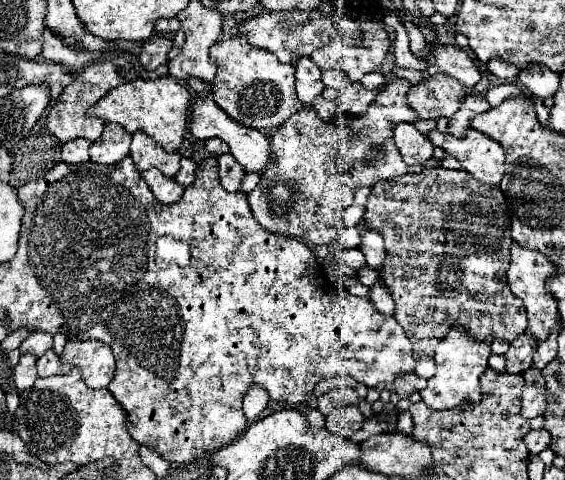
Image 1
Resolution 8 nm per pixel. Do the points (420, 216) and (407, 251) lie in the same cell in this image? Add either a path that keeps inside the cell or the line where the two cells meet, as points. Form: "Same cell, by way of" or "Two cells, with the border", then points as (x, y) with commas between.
Same cell, by way of (407, 233)

